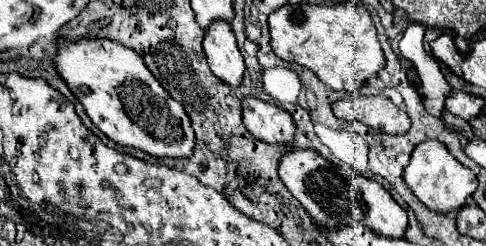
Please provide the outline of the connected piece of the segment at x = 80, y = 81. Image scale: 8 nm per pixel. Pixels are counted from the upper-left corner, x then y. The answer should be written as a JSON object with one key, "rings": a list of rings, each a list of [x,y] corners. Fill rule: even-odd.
{"rings":[[[60,39],[54,65],[70,91],[84,105],[92,123],[114,143],[140,149],[152,157],[192,157],[196,135],[188,113],[164,91],[136,51],[108,39],[84,39],[78,43]]]}

